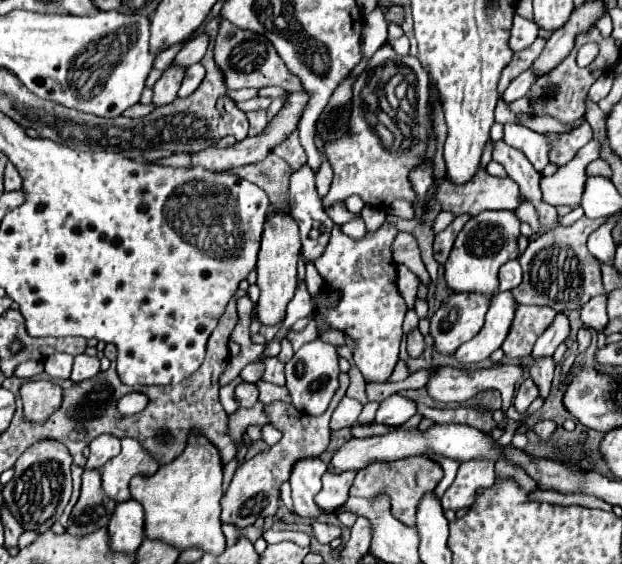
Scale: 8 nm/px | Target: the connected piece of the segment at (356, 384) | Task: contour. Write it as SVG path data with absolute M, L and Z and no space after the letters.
M351 366L351 370L349 370L349 376L351 376L351 384L349 384L347 396L349 396L349 398L355 398L355 400L359 400L361 404L367 404L369 400L367 400L367 396L365 396L365 378L361 376L359 368Z

